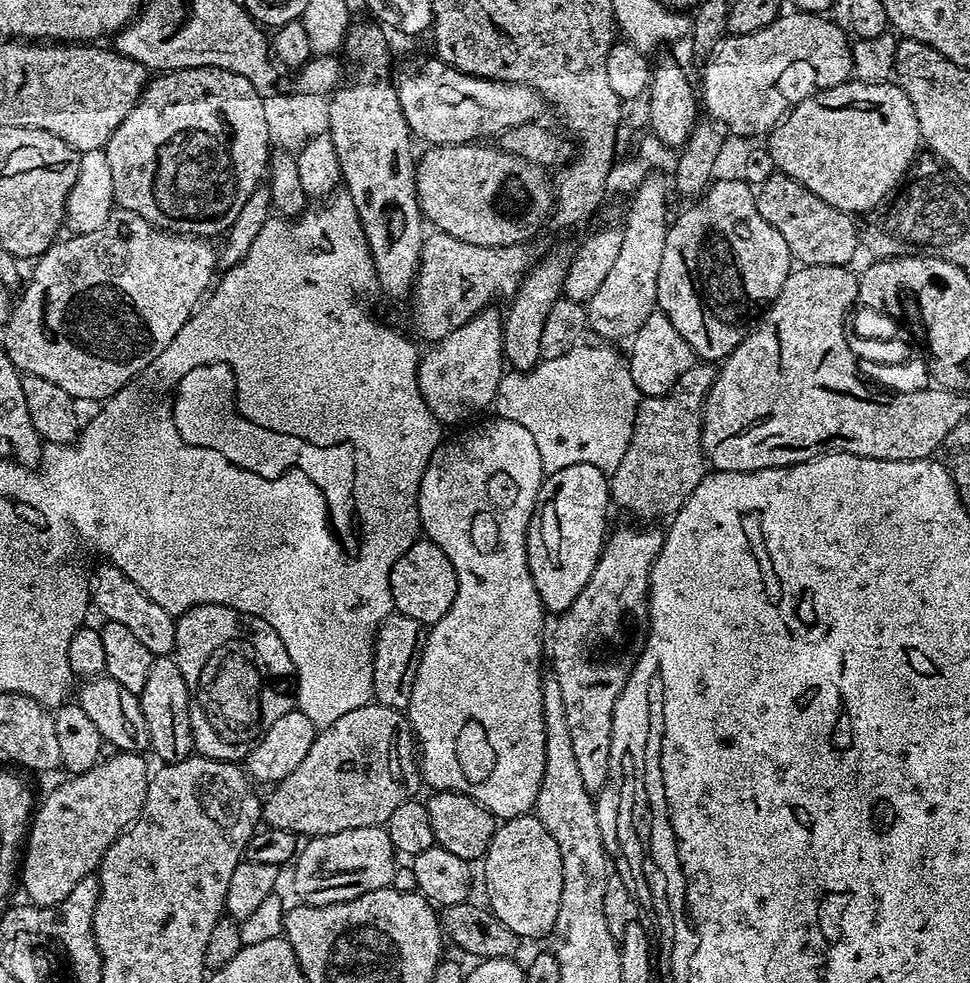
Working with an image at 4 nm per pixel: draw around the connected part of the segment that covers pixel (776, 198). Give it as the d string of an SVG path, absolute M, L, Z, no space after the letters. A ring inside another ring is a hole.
M774 171L772 176L758 185L755 193L758 214L762 214L762 218L778 230L778 234L782 234L786 246L790 246L793 261L801 265L848 266L853 263L851 260L855 258L856 251L861 251L858 224L852 221L855 219L849 213L822 202L818 194L806 190L806 186L794 182L794 178Z

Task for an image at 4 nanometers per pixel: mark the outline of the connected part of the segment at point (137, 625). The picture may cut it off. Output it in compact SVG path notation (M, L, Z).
M104 562L104 565L90 576L90 604L95 611L97 608L104 615L105 621L122 622L122 626L131 630L141 640L142 646L152 652L153 657L164 658L175 653L176 617L158 606L154 598L150 598L137 584L130 582L123 570L115 568L111 562Z

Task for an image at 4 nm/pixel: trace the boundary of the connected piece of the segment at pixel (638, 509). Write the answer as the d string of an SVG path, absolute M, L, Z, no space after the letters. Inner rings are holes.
M708 362L693 363L690 370L686 370L686 374L682 374L682 378L678 378L678 382L674 382L674 386L670 386L670 390L661 396L643 397L636 411L634 418L634 430L630 438L630 446L626 446L626 454L622 454L622 462L618 462L618 466L610 474L610 500L613 505L616 504L620 508L625 508L632 516L637 516L640 522L660 522L665 518L675 516L676 511L686 502L686 498L690 498L690 494L694 494L694 490L698 486L698 482L702 482L702 478L706 475L706 461L704 458L704 448L700 444L700 430L704 426L704 402L708 398L708 391L711 390L713 382L716 381L717 369Z

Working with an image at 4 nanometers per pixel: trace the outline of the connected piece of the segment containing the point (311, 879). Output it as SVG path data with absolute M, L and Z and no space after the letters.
M384 826L314 836L305 844L308 845L299 849L294 861L296 888L304 895L303 903L314 906L350 902L362 894L389 887L398 867L397 850Z

